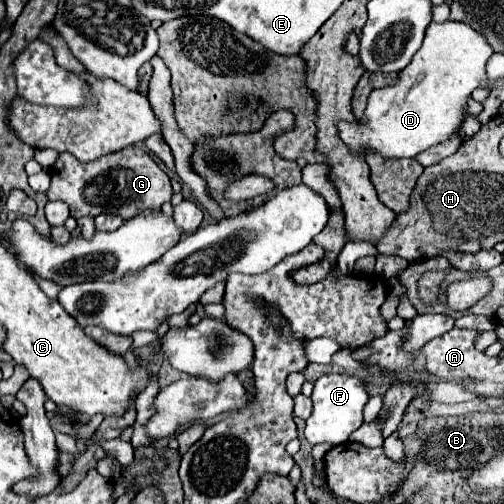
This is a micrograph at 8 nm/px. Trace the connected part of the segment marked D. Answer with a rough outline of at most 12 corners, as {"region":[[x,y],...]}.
{"region":[[431,22],[397,82],[341,120],[353,156],[415,158],[459,132],[493,48]]}

